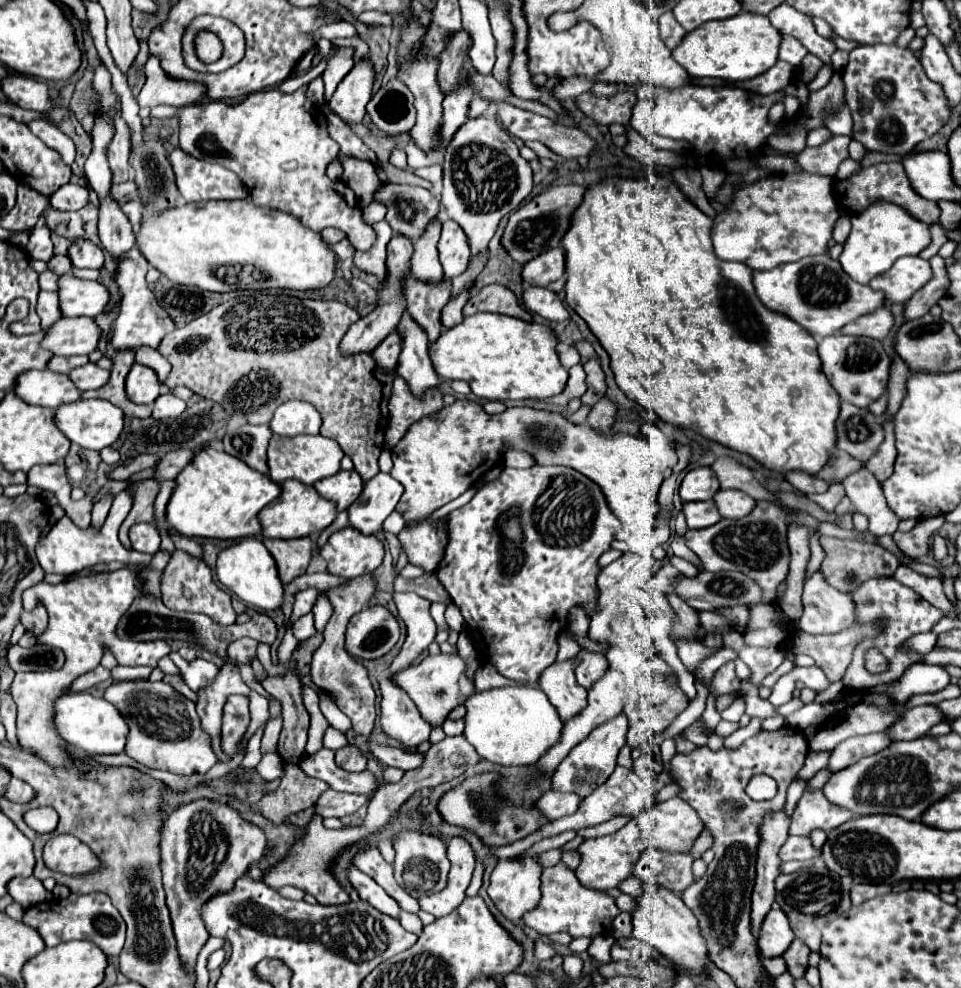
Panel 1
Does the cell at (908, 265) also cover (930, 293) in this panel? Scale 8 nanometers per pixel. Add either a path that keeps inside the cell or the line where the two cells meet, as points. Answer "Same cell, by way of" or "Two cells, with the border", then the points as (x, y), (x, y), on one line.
Two cells, with the border (905, 304), (913, 297), (913, 294), (916, 294), (925, 284), (928, 284), (932, 278), (932, 268), (929, 261)

